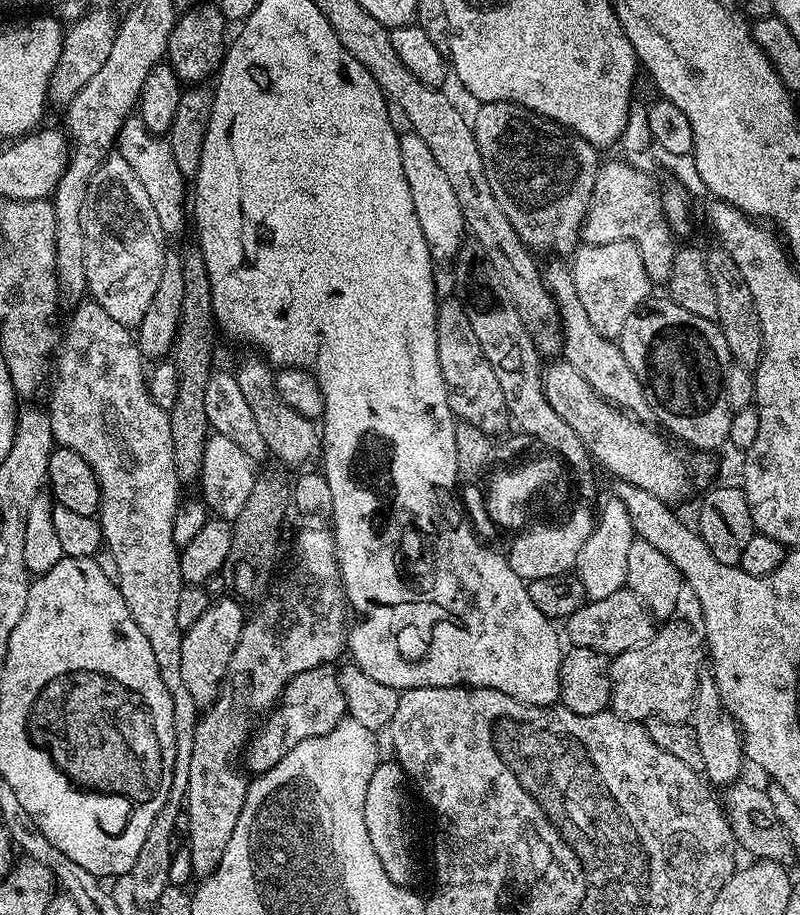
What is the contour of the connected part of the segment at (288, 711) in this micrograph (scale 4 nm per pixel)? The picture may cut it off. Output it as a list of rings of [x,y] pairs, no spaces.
[[[331,663],[320,664],[314,670],[299,672],[286,685],[278,703],[269,711],[273,712],[269,714],[264,729],[257,736],[255,733],[243,749],[242,760],[248,763],[249,773],[268,772],[291,748],[298,746],[298,742],[330,734],[330,730],[340,725],[340,721],[345,719],[347,706],[337,673]]]

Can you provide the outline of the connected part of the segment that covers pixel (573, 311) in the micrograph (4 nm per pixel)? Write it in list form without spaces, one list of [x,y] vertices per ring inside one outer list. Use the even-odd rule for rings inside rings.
[[[552,258],[549,261],[548,265],[543,265],[542,277],[552,292],[553,298],[556,299],[556,308],[560,312],[564,333],[563,359],[567,360],[570,366],[574,366],[574,370],[582,374],[582,378],[586,378],[590,386],[594,386],[598,395],[609,400],[616,407],[624,409],[629,414],[647,413],[648,400],[644,397],[642,382],[638,382],[634,370],[630,370],[630,362],[626,362],[619,343],[594,330],[594,324],[590,322],[590,314],[586,314],[585,308],[582,307],[582,301],[578,299],[578,290],[574,290],[571,267],[558,258]]]

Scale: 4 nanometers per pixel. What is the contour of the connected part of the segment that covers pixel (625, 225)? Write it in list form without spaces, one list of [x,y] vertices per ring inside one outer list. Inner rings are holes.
[[[624,160],[601,163],[600,172],[596,175],[592,205],[588,207],[588,216],[584,219],[583,243],[605,244],[615,240],[632,240],[642,254],[649,281],[667,281],[678,244],[664,217],[662,188],[656,185],[654,177],[647,176],[642,169],[627,164],[632,162]]]

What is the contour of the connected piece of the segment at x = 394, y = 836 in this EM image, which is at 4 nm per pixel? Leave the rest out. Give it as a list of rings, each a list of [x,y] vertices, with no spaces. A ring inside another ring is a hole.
[[[377,763],[376,769],[370,774],[370,786],[366,786],[364,817],[366,818],[366,834],[370,834],[370,846],[374,846],[374,854],[378,854],[378,862],[382,862],[382,870],[386,870],[386,874],[395,884],[408,886],[413,883],[411,880],[416,876],[416,856],[412,853],[414,832],[404,826],[405,815],[410,808],[410,792],[408,788],[404,789],[404,780],[406,782],[406,773],[399,764]]]

